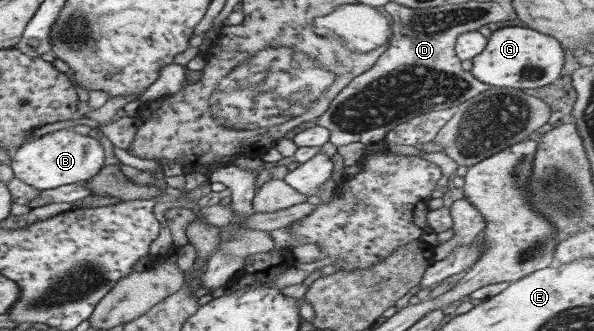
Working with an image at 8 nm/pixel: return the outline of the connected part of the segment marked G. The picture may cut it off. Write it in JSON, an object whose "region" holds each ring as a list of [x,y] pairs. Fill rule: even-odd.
{"region":[[[507,26],[492,31],[484,49],[471,59],[470,73],[480,83],[492,87],[536,89],[558,78],[563,57],[564,51],[554,37],[527,27]]]}

